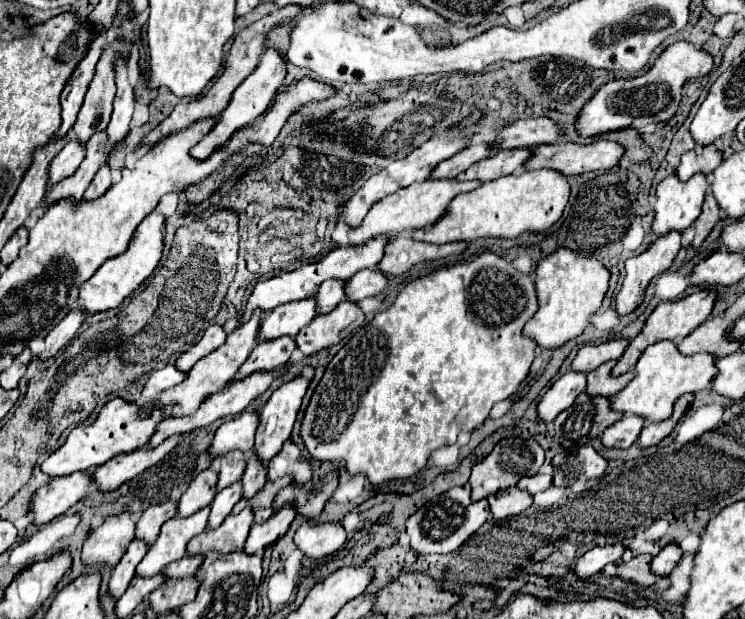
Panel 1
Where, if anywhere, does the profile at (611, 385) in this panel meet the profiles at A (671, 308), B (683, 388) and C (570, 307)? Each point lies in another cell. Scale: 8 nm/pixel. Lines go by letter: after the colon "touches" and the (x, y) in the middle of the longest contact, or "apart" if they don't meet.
A: touches (620, 374)
B: touches (625, 385)
C: apart

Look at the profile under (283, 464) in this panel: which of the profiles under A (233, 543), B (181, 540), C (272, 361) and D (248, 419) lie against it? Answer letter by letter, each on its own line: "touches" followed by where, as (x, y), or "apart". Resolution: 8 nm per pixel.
A: apart
B: apart
C: apart
D: apart

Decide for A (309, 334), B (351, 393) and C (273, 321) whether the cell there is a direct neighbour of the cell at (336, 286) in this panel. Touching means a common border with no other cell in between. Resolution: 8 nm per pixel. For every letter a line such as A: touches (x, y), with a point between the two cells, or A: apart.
A: touches (333, 309)
B: apart
C: touches (317, 305)

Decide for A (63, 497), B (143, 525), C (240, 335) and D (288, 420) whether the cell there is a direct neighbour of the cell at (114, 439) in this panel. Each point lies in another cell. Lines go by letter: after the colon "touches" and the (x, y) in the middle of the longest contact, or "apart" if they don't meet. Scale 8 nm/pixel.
A: touches (72, 473)
B: apart
C: touches (160, 407)
D: apart

